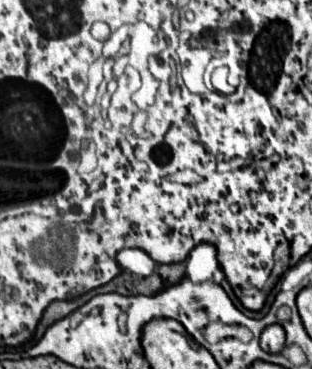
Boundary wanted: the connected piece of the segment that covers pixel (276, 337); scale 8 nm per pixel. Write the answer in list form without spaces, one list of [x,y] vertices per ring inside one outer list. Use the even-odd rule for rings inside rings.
[[[274,323],[274,325],[268,325],[264,327],[262,331],[262,337],[260,337],[260,347],[268,353],[280,353],[282,347],[286,343],[286,333],[282,329],[282,325]]]

